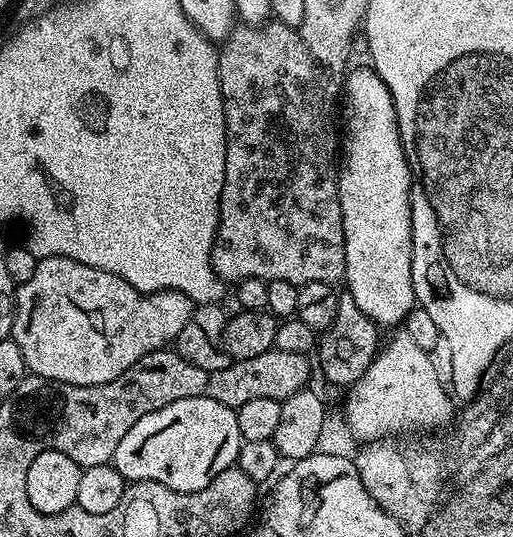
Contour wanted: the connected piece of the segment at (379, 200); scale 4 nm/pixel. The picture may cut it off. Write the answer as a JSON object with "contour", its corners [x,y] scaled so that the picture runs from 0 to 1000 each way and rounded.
{"contour":[[[725,123],[692,125],[674,138],[669,164],[669,302],[657,330],[673,443],[669,527],[680,533],[678,555],[688,557],[692,568],[700,568],[700,575],[708,575],[708,583],[715,583],[715,590],[723,590],[729,601],[745,611],[772,611],[788,603],[813,561],[801,523],[805,428],[797,354],[805,343],[805,326],[797,318],[789,276],[782,272],[770,192],[754,158],[747,158],[747,143],[739,143]]]}

